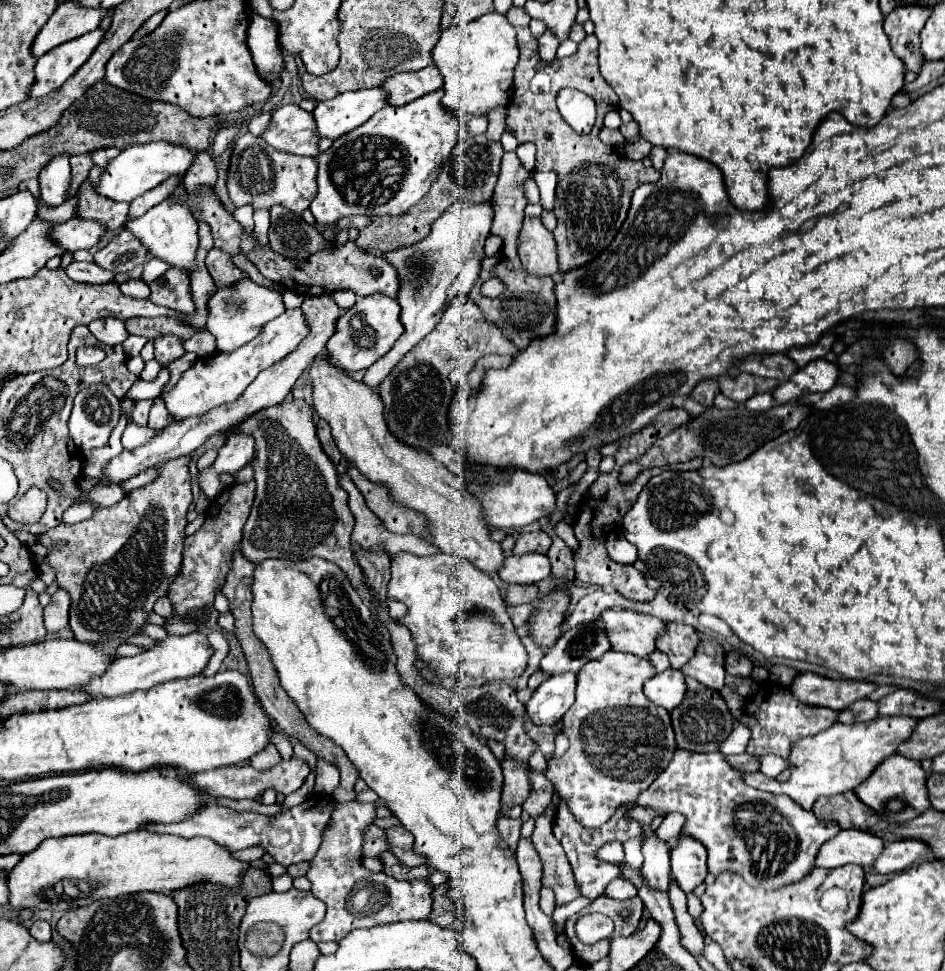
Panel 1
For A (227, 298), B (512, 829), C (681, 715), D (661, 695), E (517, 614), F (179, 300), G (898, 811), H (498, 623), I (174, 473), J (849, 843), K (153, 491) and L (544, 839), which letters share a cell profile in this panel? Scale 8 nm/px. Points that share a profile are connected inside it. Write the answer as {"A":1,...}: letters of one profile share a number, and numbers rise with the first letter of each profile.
{"A":1,"B":2,"C":3,"D":4,"E":5,"F":6,"G":7,"H":8,"I":9,"J":10,"K":9,"L":11}

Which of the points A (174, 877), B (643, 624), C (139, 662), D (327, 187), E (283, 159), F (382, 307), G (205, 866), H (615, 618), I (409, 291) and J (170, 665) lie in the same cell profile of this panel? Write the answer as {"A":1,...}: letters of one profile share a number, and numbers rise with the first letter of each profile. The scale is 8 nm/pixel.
{"A":1,"B":2,"C":3,"D":4,"E":5,"F":6,"G":1,"H":2,"I":7,"J":3}

